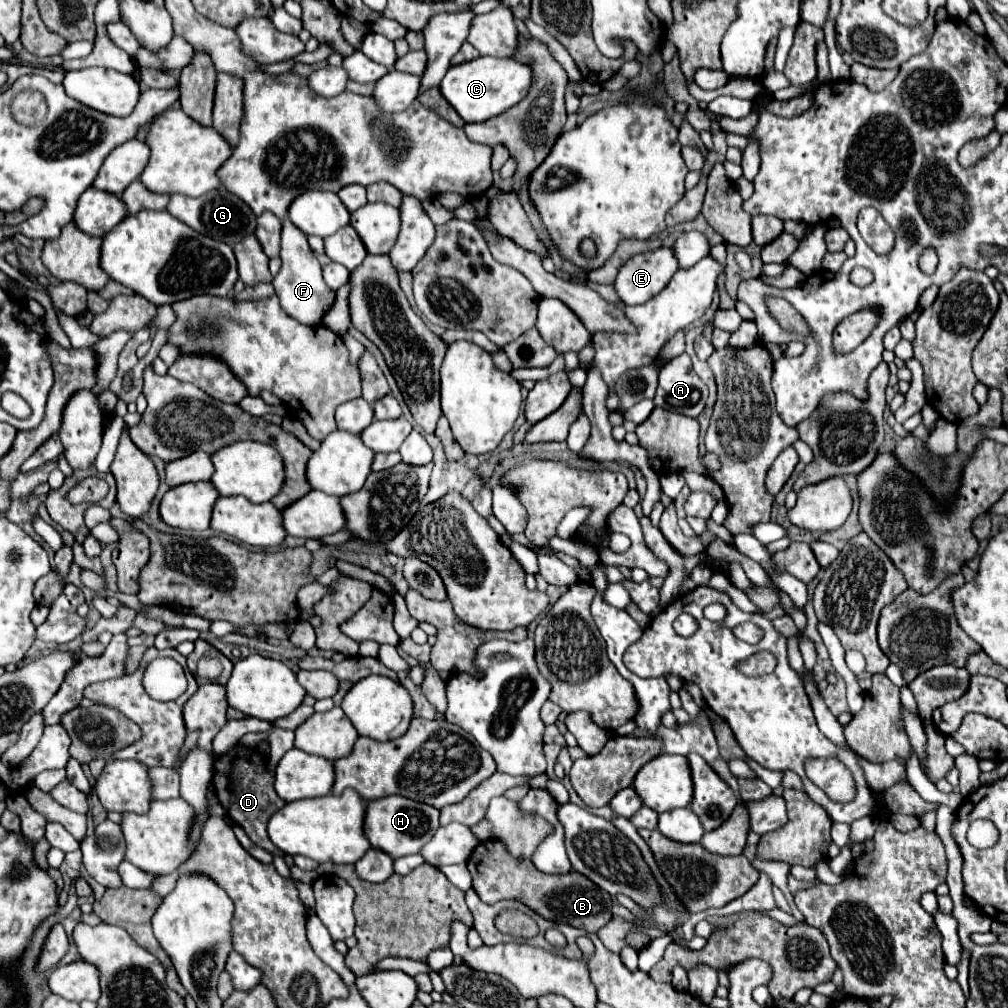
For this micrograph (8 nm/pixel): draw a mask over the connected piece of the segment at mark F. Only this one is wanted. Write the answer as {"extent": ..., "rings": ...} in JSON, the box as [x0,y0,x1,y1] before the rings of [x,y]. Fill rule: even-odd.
{"extent":[273,219,335,327],"rings":[[[289,219],[283,221],[283,231],[281,231],[281,261],[283,265],[277,277],[273,277],[273,287],[281,301],[283,311],[287,311],[287,315],[291,315],[303,325],[309,327],[321,325],[323,315],[331,309],[335,301],[335,291],[325,285],[321,277],[321,265],[307,243],[307,235],[299,231]]]}

